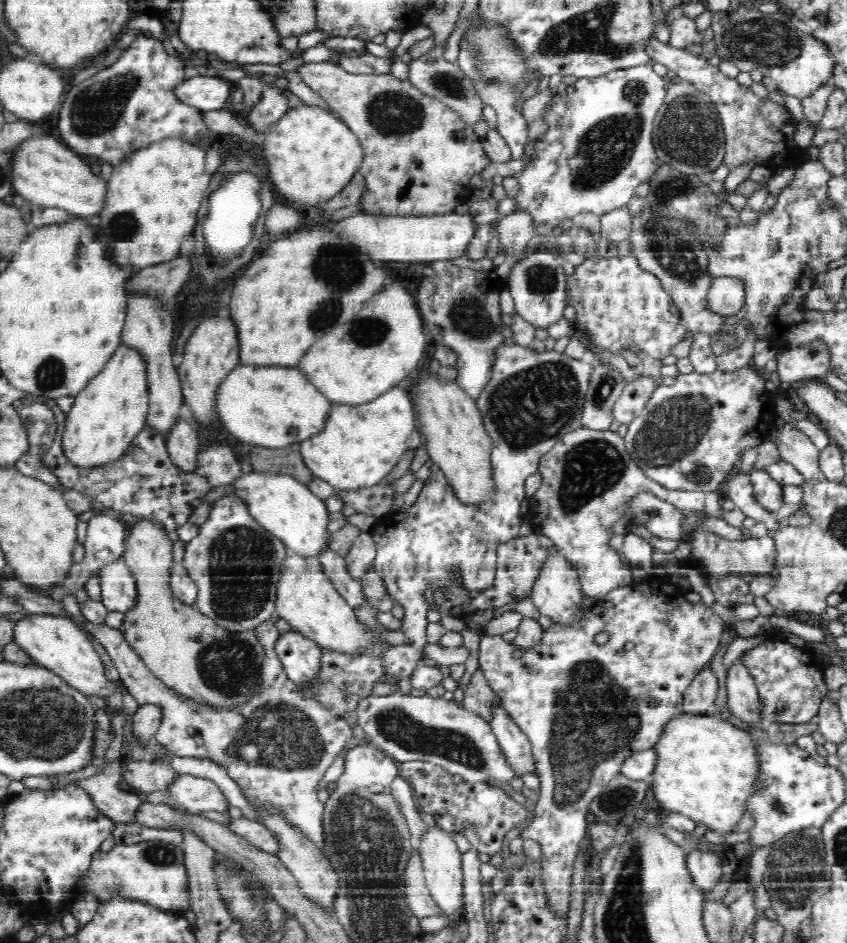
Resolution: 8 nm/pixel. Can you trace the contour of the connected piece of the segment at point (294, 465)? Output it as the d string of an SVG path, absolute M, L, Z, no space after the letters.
M292 442L280 448L254 446L254 450L250 450L250 460L254 469L274 469L276 472L290 473L304 483L312 476L312 471L301 456L300 442Z

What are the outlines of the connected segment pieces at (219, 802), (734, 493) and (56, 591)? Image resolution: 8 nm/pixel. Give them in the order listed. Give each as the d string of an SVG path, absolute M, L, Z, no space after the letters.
M178 774L177 778L163 790L147 793L151 804L164 804L192 813L209 810L223 812L226 800L218 786L200 776Z
M737 468L732 472L726 482L728 486L727 496L738 506L746 516L756 521L766 522L766 526L773 533L778 528L785 526L786 522L779 523L773 519L773 514L760 506L756 505L756 500L752 499L752 485L749 481L749 474L745 474L741 469Z
M96 511L87 522L86 537L84 538L83 546L86 554L80 562L73 563L70 566L70 571L61 582L60 585L53 586L48 591L54 598L62 599L64 593L74 593L77 589L84 586L85 582L96 575L97 569L101 565L108 564L114 560L123 557L125 552L125 540L127 539L128 530L130 527L122 520L117 518L114 513Z

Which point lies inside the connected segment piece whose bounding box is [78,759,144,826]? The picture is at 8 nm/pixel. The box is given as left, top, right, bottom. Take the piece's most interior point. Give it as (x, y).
(116, 801)

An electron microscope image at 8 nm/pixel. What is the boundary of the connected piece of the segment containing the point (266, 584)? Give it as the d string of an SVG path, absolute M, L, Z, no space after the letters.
M226 495L210 503L208 514L199 525L198 535L185 544L185 551L183 567L198 587L193 606L212 619L218 627L233 634L243 634L254 631L275 614L278 598L276 584L283 580L283 572L292 556L292 550L280 537L254 520L247 510L246 503L239 496Z

